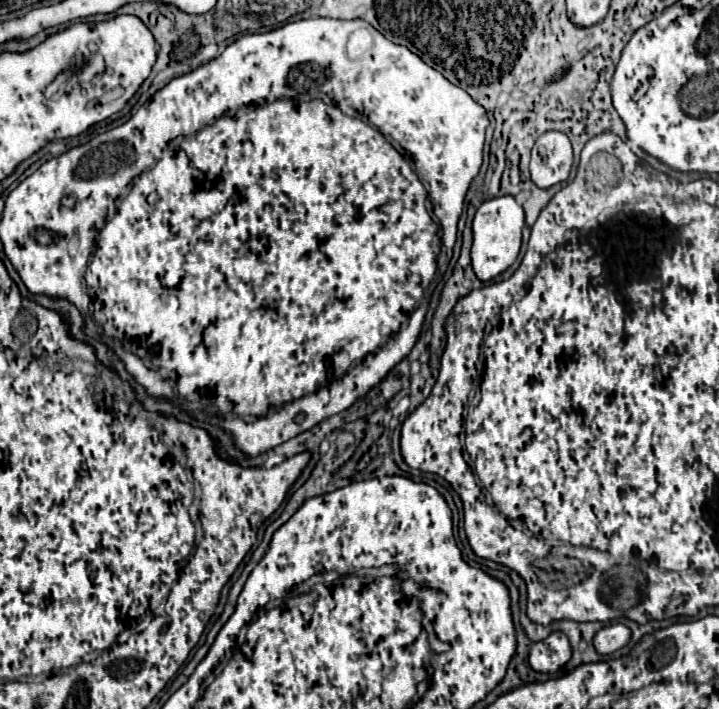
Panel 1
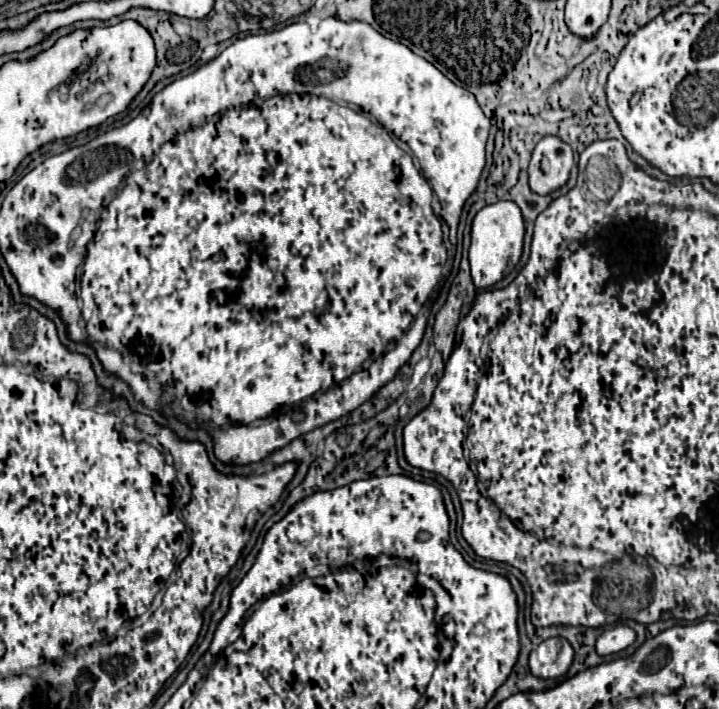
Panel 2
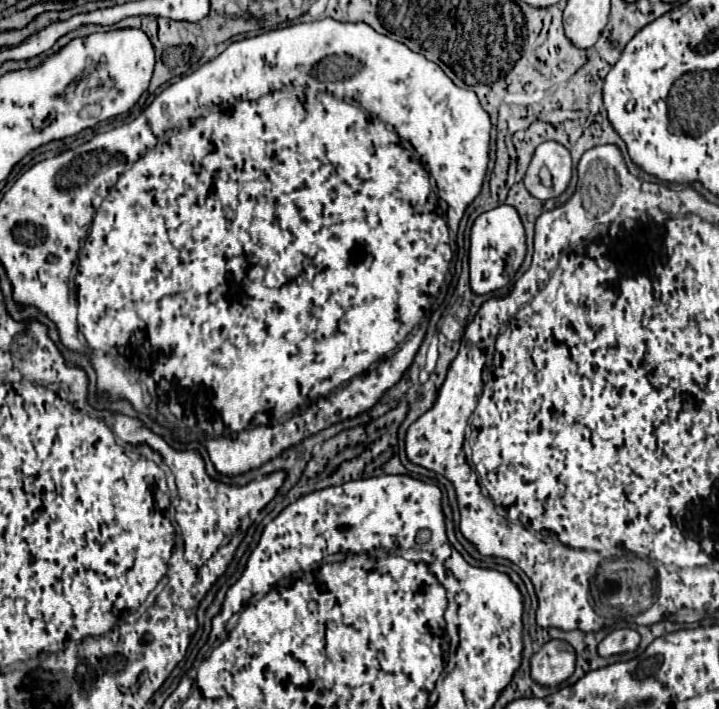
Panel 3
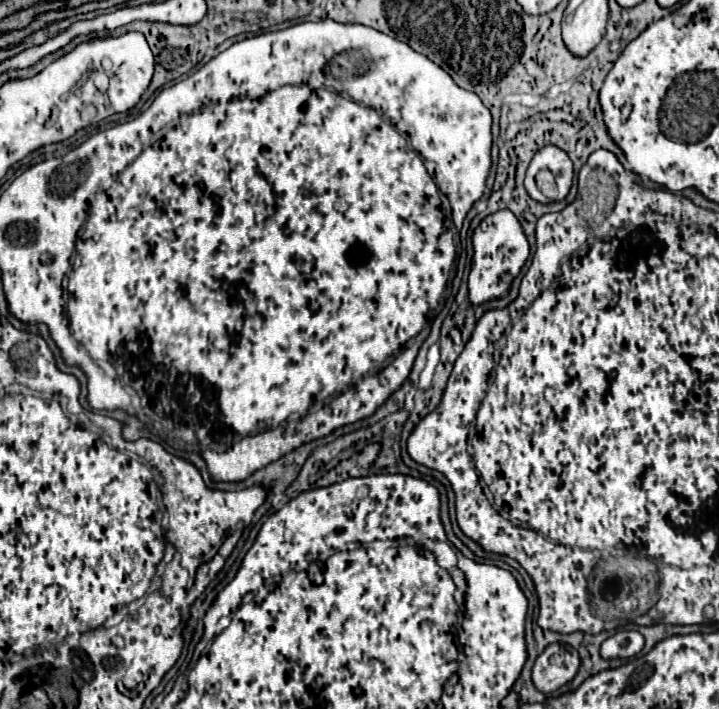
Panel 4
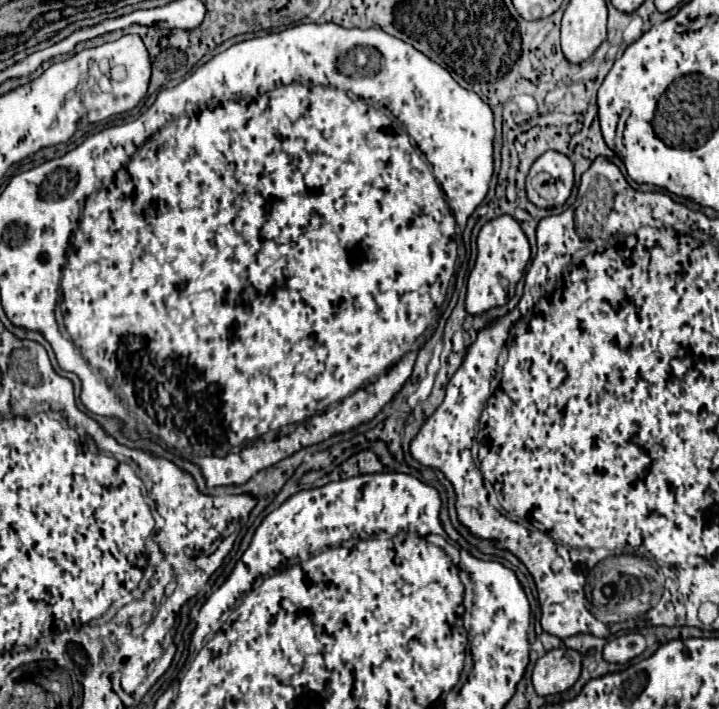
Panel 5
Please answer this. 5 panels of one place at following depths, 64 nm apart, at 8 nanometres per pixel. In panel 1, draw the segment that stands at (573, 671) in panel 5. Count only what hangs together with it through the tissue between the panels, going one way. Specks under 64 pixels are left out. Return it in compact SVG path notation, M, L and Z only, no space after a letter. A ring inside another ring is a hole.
M552 632L546 640L536 642L530 650L530 666L536 672L542 674L552 674L558 672L572 656L570 642L566 634L562 632Z

